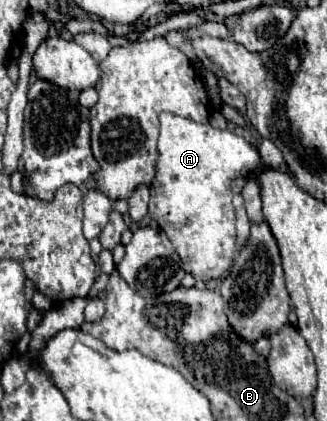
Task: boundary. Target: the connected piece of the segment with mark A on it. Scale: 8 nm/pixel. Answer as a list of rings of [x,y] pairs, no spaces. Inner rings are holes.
[[[163,113],[159,119],[159,157],[155,163],[155,179],[149,185],[149,217],[167,233],[183,259],[185,271],[193,277],[195,265],[233,265],[237,243],[231,181],[241,175],[251,175],[251,171],[259,167],[261,157],[257,147],[241,135],[229,129],[215,129],[209,123],[203,125],[171,113]]]

